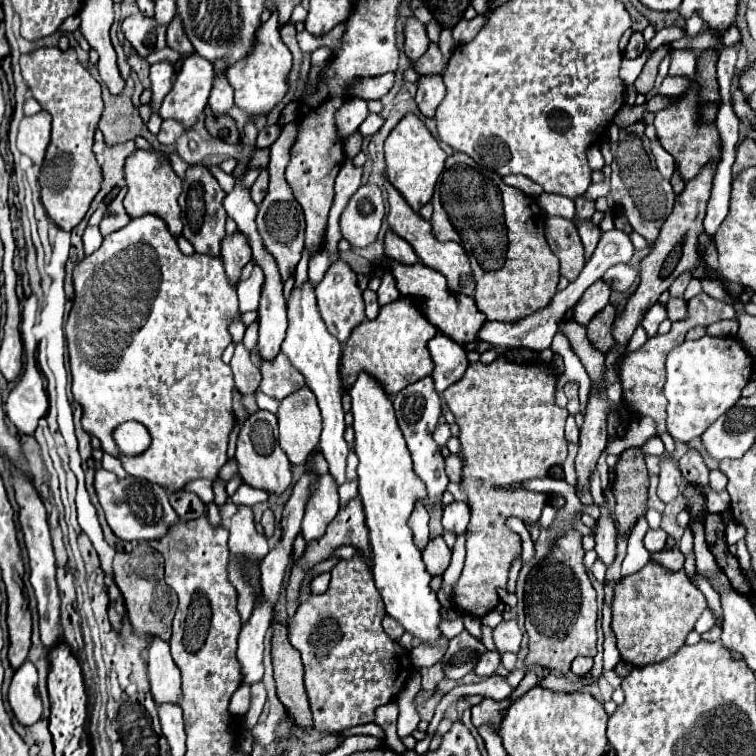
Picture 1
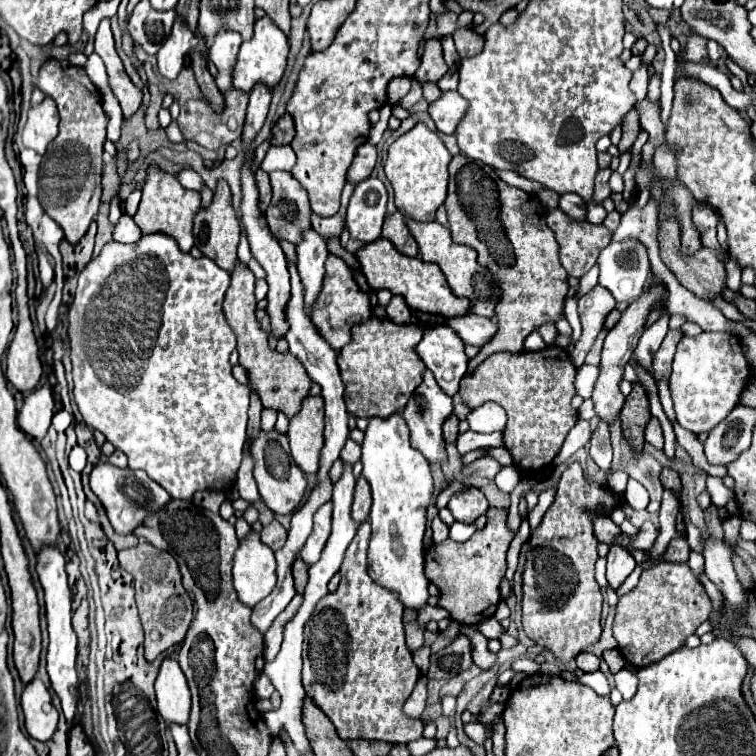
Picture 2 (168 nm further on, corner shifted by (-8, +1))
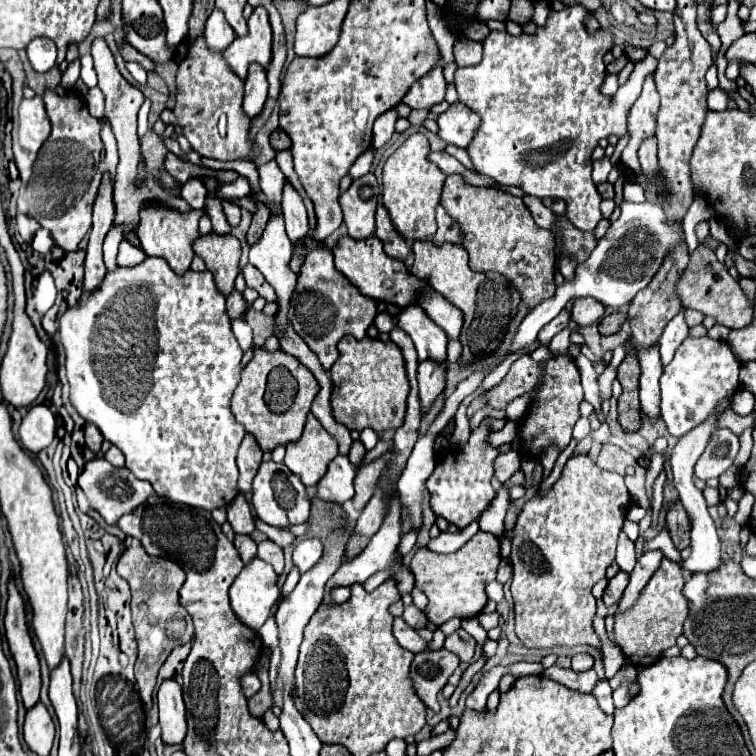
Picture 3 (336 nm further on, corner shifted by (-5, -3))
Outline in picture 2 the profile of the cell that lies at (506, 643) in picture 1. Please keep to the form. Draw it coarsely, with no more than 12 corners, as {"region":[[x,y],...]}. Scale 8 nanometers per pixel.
{"region":[[495,618],[479,624],[479,630],[489,640],[499,638],[503,628]]}

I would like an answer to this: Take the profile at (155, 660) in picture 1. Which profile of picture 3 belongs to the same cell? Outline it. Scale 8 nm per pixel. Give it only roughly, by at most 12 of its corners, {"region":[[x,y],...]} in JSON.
{"region":[[160,684],[158,710],[164,744],[186,736],[182,686]]}

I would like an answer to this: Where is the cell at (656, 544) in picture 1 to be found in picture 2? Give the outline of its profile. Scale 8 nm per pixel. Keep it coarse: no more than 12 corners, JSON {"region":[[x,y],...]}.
{"region":[[645,522],[635,538],[621,534],[623,544],[649,550],[657,528]]}

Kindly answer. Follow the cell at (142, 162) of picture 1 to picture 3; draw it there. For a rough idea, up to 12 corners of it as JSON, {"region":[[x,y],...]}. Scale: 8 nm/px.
{"region":[[158,202],[140,210],[136,234],[148,256],[176,274],[194,258],[204,210]]}

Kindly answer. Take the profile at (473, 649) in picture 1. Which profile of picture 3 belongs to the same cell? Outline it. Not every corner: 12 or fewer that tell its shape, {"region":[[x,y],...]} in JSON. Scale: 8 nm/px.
{"region":[[446,648],[420,652],[412,682],[420,700],[440,710],[436,694],[460,658]]}

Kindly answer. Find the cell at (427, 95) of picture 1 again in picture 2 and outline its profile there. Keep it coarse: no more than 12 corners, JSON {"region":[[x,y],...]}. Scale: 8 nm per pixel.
{"region":[[443,92],[429,114],[439,132],[455,134],[469,102]]}

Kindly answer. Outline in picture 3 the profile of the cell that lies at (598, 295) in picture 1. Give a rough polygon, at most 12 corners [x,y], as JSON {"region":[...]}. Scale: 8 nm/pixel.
{"region":[[576,298],[572,320],[592,326],[604,316],[594,298]]}

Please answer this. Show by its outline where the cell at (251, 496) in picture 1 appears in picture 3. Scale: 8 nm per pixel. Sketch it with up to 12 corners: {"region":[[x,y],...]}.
{"region":[[246,434],[236,464],[238,490],[250,492],[252,478],[262,462],[262,450]]}

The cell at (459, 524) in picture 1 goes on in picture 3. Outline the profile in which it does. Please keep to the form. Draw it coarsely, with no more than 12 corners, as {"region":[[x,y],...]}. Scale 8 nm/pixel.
{"region":[[484,424],[428,478],[434,514],[464,528],[496,496]]}

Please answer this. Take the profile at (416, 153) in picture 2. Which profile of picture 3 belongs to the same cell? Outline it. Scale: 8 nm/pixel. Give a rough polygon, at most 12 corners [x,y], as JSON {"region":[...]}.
{"region":[[416,132],[384,164],[384,206],[406,240],[436,232],[446,174]]}

